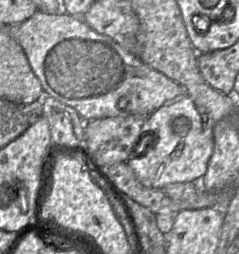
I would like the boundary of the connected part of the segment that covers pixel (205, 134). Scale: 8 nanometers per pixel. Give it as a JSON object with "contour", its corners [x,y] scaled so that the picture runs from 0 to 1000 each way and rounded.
{"contour":[[[787,374],[695,406],[619,453],[582,543],[594,547],[607,524],[628,524],[619,543],[603,543],[598,563],[582,559],[586,587],[598,583],[607,594],[598,610],[586,610],[577,567],[552,614],[531,630],[531,646],[556,669],[573,709],[615,740],[686,744],[707,724],[824,709],[858,689],[874,626],[895,591],[895,492],[900,488],[833,433]]]}

